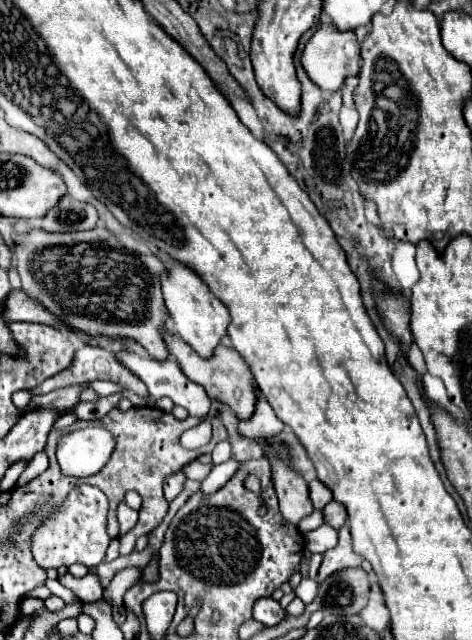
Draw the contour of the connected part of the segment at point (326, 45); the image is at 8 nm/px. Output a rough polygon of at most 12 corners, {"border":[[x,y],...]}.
{"border":[[322,24],[302,66],[324,92],[360,72],[352,30]]}

